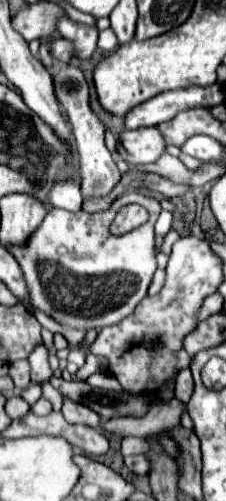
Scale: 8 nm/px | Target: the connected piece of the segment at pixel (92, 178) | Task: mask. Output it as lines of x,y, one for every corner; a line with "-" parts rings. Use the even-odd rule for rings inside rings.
65,65
57,75
53,75
53,85
55,85
55,97
61,103
61,107
67,111
71,127
73,127
75,149
79,151
81,195
85,199
89,199
89,197
105,197
121,181
121,173
117,169
115,159
111,157
109,149
105,147
105,141
103,141
105,127
99,121
99,117
93,113
93,109
89,107
89,85
87,85
81,69
75,67
75,65

